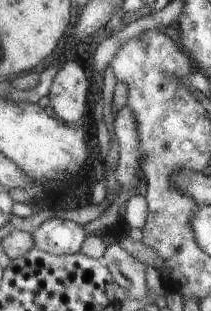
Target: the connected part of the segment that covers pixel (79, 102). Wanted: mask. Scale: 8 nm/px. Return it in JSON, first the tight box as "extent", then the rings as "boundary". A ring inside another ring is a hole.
{"extent":[46,62,87,124],"boundary":[[[77,62],[62,63],[53,75],[46,96],[49,100],[48,106],[54,110],[59,121],[67,122],[67,124],[81,122],[79,118],[85,114],[85,108],[87,108],[87,76],[83,68]]]}

